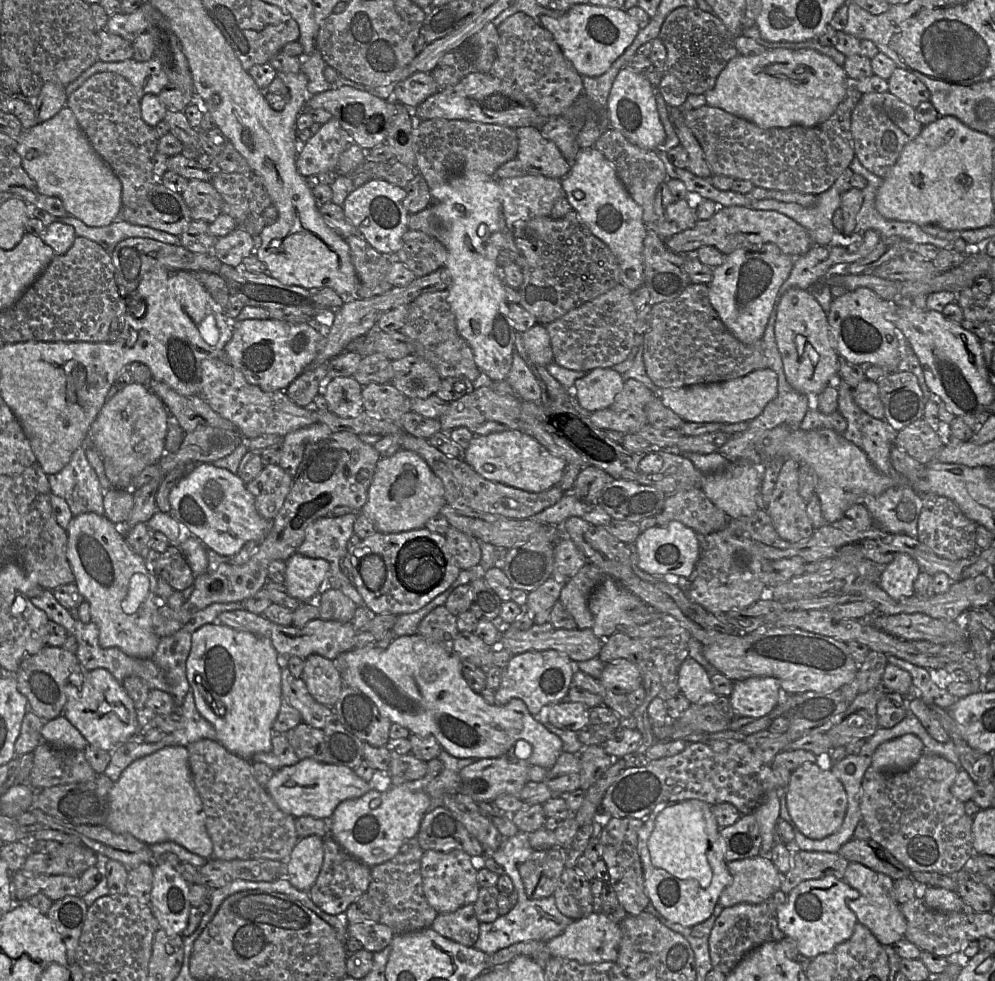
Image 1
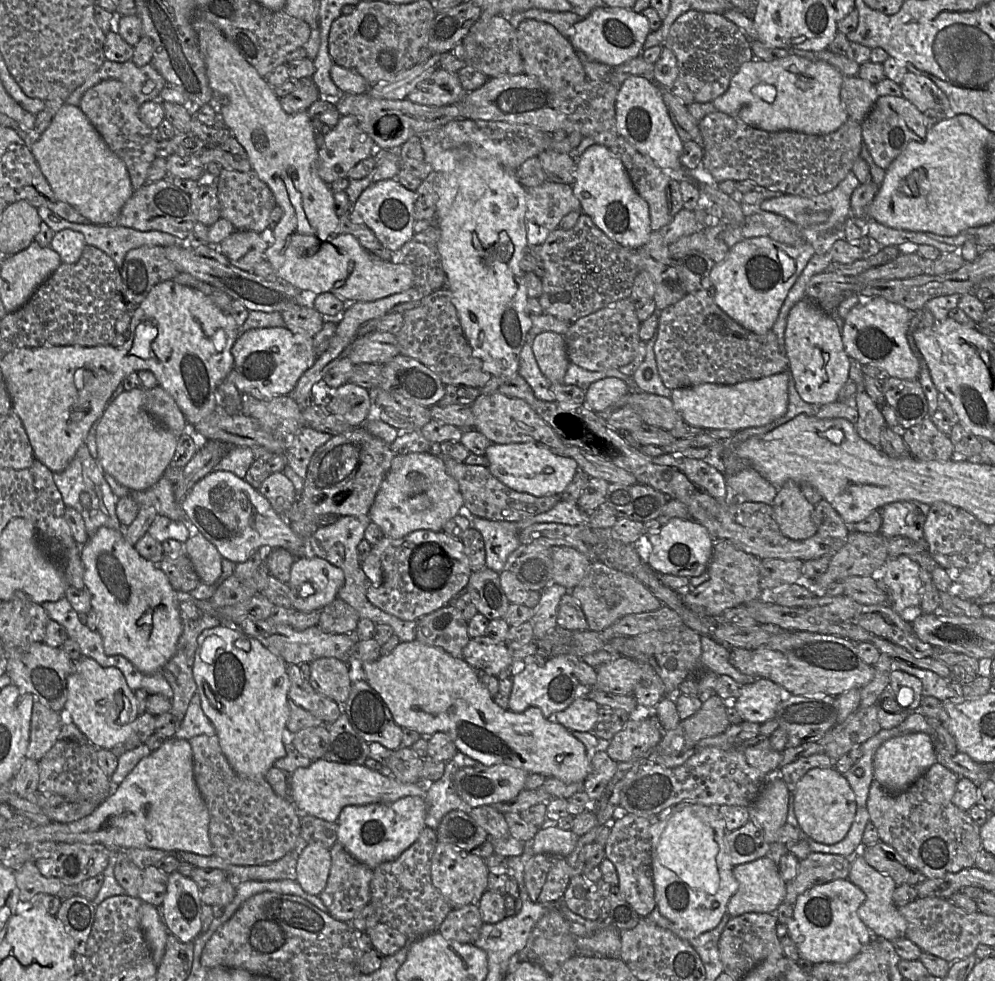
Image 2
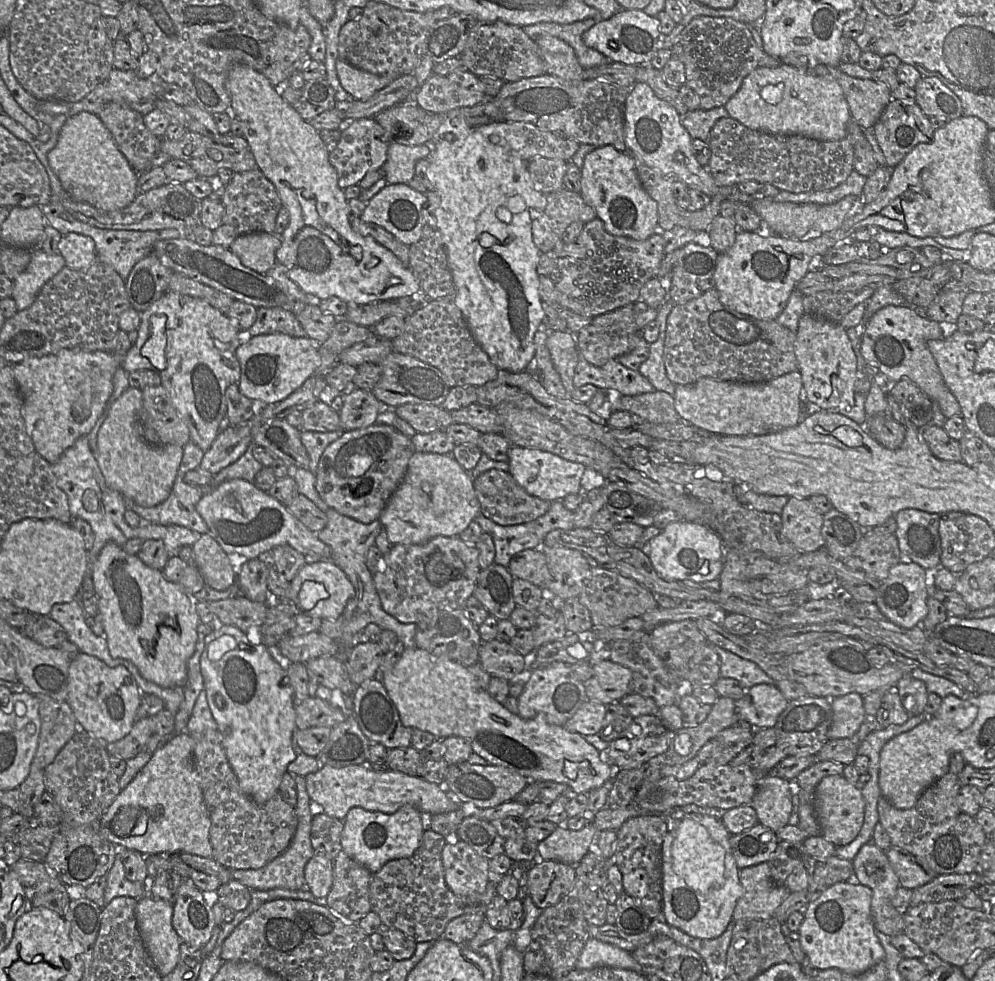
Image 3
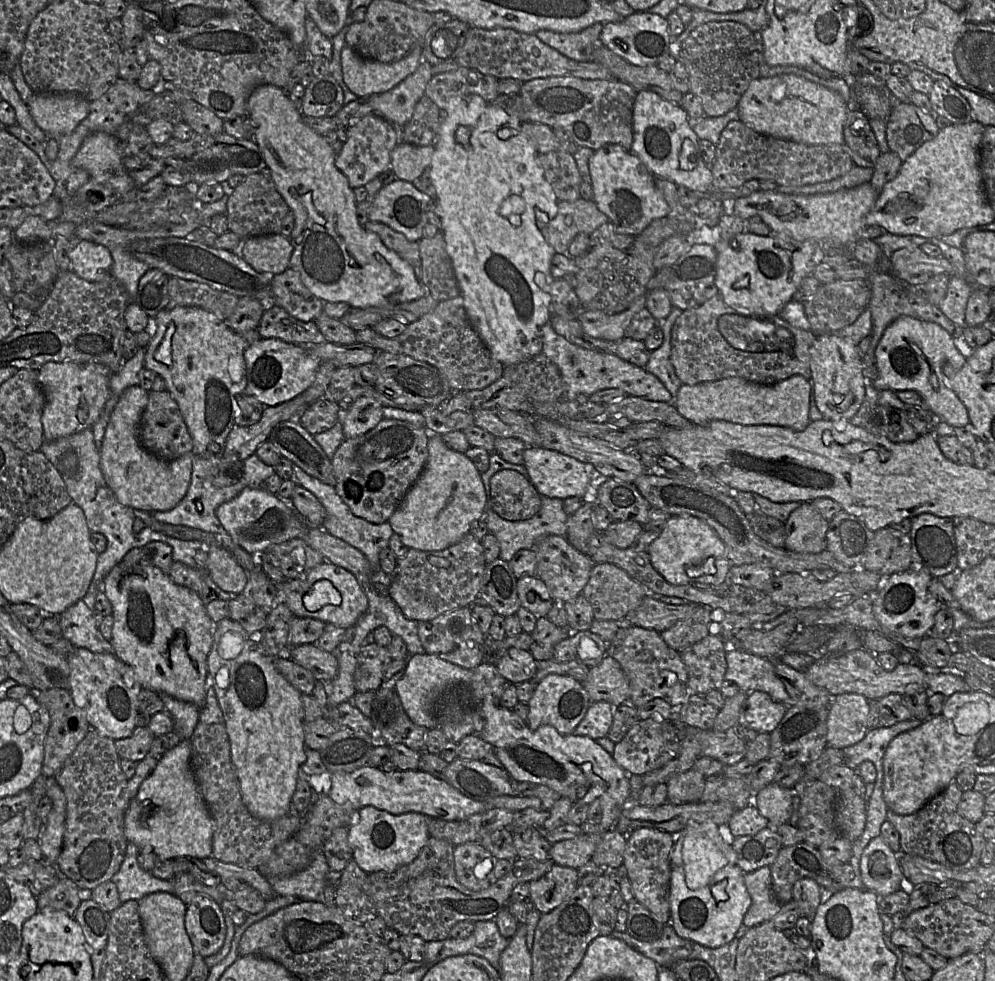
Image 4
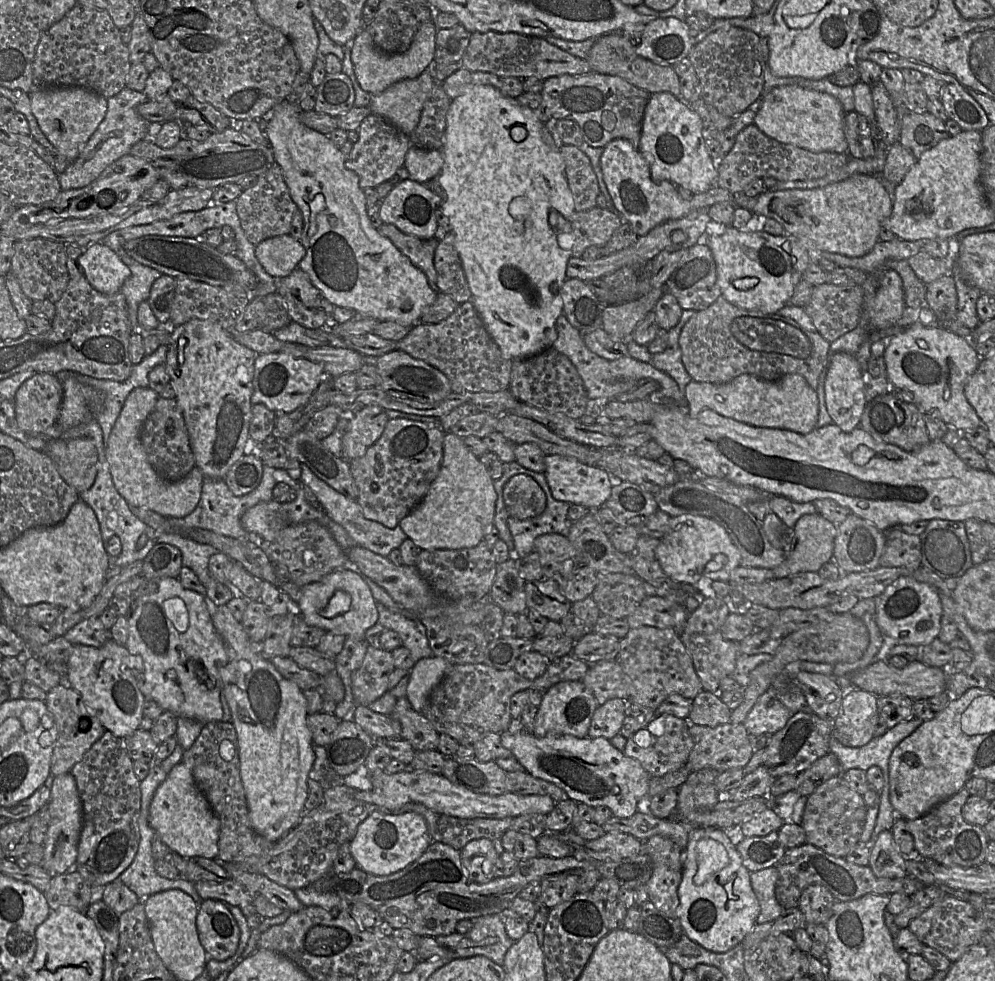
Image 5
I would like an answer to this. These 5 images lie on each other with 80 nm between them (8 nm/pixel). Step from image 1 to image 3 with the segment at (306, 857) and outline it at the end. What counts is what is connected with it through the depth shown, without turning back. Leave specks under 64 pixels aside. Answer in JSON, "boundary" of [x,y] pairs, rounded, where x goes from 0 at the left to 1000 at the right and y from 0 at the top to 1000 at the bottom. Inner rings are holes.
{"boundary":[[[317,869],[306,884],[310,908],[319,915],[328,915],[335,900],[335,887],[335,877]]]}

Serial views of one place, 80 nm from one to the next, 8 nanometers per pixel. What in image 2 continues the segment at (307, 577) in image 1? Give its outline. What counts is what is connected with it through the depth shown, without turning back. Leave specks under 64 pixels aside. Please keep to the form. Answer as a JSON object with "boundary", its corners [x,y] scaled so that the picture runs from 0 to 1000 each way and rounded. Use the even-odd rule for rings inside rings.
{"boundary":[[[304,566],[297,568],[293,575],[289,597],[296,622],[312,624],[324,622],[340,609],[340,603],[347,594],[347,586],[343,579],[321,568]]]}

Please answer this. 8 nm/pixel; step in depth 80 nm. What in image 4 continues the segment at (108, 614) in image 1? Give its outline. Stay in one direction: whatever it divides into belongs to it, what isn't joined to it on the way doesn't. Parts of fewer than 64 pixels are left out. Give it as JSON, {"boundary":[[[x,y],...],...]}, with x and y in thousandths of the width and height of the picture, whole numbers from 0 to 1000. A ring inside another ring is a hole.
{"boundary":[[[123,573],[118,575],[106,588],[104,603],[113,617],[114,639],[111,654],[114,660],[114,666],[133,681],[138,693],[143,697],[143,702],[151,702],[158,706],[167,706],[178,713],[203,721],[209,704],[208,670],[214,656],[214,646],[217,635],[209,628],[206,620],[207,614],[204,613],[202,608],[188,598],[177,595],[168,584],[165,584],[159,579],[145,574],[126,575]]]}

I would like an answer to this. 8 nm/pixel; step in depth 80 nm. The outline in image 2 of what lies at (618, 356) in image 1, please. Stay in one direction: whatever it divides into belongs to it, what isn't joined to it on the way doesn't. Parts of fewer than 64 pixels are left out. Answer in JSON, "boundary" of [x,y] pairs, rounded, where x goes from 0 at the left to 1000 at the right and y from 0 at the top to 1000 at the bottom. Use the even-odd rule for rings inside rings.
{"boundary":[[[634,304],[622,306],[574,329],[567,341],[573,370],[599,379],[633,370],[644,348],[644,328],[639,321],[637,308]]]}

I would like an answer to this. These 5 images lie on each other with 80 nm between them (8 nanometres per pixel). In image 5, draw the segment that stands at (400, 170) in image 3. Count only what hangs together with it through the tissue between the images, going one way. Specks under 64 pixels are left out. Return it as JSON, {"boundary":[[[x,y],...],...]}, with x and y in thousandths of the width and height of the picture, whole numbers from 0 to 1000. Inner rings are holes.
{"boundary":[[[412,150],[407,159],[405,171],[411,176],[410,182],[425,187],[439,181],[445,166],[443,153],[424,153]]]}

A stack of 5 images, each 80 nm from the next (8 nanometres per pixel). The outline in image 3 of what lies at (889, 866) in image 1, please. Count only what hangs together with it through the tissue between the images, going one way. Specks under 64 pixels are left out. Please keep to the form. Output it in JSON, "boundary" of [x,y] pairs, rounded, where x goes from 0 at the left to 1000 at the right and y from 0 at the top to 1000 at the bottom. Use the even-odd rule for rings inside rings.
{"boundary":[[[895,861],[889,871],[907,904],[918,907],[943,892],[928,876],[904,863]]]}

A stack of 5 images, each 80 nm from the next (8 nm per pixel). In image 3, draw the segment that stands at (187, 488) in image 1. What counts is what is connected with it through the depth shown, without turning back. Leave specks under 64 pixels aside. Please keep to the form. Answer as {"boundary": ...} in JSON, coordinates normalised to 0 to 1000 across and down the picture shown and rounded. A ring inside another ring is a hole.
{"boundary":[[[232,488],[216,494],[203,506],[197,519],[205,529],[209,543],[228,566],[238,564],[248,570],[254,570],[277,557],[289,556],[304,564],[308,574],[332,570],[333,568],[332,558],[320,548],[318,542],[304,534],[285,514],[247,489]]]}

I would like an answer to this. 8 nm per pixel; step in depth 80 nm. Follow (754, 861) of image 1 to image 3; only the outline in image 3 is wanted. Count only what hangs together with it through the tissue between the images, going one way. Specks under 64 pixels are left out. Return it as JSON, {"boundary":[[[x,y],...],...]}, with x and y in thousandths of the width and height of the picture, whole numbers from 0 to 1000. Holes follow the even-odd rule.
{"boundary":[[[768,879],[743,887],[747,912],[742,917],[737,939],[756,937],[768,938],[778,934],[794,908],[780,901],[775,894],[773,880]]]}

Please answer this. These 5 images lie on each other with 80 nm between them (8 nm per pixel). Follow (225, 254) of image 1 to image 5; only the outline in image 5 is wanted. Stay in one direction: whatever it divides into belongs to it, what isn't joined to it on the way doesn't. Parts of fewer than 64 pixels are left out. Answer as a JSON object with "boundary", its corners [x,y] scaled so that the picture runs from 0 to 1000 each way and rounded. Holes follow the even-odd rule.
{"boundary":[[[290,240],[264,245],[256,251],[256,260],[266,276],[277,284],[288,282],[299,273],[308,254]]]}

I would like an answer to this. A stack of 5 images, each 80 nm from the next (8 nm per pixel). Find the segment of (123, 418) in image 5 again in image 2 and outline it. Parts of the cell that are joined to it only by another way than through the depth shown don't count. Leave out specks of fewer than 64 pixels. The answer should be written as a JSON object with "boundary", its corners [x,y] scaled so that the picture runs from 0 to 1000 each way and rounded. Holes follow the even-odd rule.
{"boundary":[[[143,394],[125,399],[106,416],[96,436],[97,471],[122,494],[137,501],[156,494],[169,477],[178,456],[178,445],[146,416]]]}

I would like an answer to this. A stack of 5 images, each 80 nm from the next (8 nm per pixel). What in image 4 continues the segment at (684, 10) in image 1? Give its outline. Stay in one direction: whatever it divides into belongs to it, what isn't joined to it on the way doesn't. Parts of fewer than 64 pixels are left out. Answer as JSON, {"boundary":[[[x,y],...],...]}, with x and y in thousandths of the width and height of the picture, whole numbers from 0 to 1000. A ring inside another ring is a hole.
{"boundary":[[[716,21],[695,30],[681,50],[681,59],[692,74],[693,93],[705,102],[710,118],[721,119],[740,112],[754,85],[765,78],[765,66],[769,58],[761,51],[757,33],[749,25],[737,21]]]}

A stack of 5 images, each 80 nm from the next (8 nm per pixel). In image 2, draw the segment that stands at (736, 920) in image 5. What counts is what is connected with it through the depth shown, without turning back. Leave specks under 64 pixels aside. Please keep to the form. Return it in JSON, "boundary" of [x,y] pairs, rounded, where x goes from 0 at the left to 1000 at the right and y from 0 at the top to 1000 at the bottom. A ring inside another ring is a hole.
{"boundary":[[[684,818],[673,825],[675,829],[668,836],[668,844],[657,867],[656,900],[659,925],[681,945],[706,952],[722,944],[731,930],[734,915],[743,904],[729,857],[729,837],[721,827],[704,820]]]}

